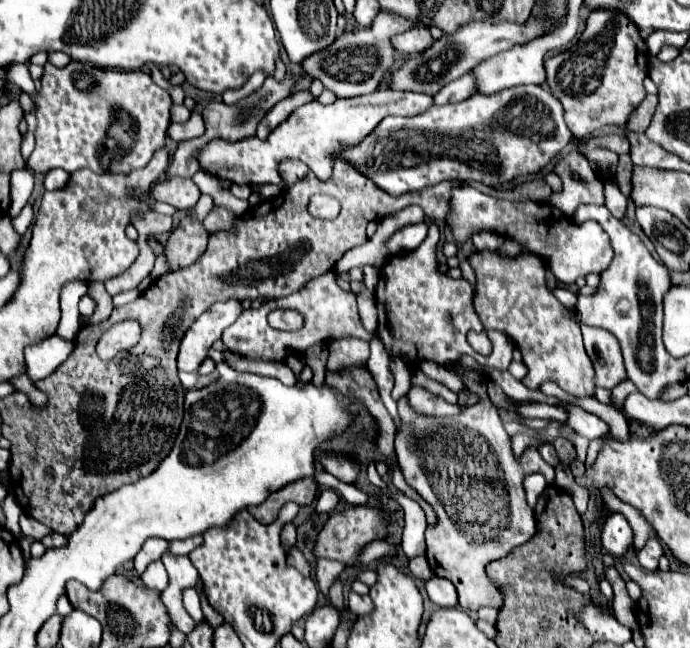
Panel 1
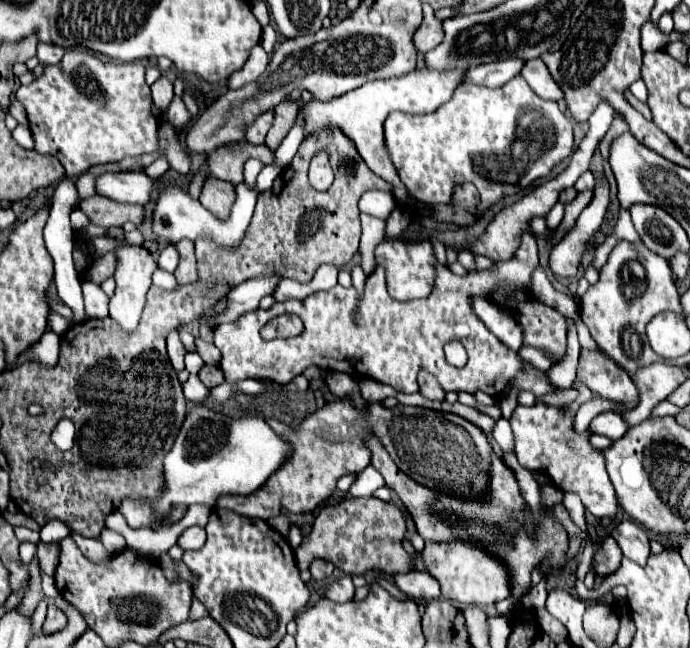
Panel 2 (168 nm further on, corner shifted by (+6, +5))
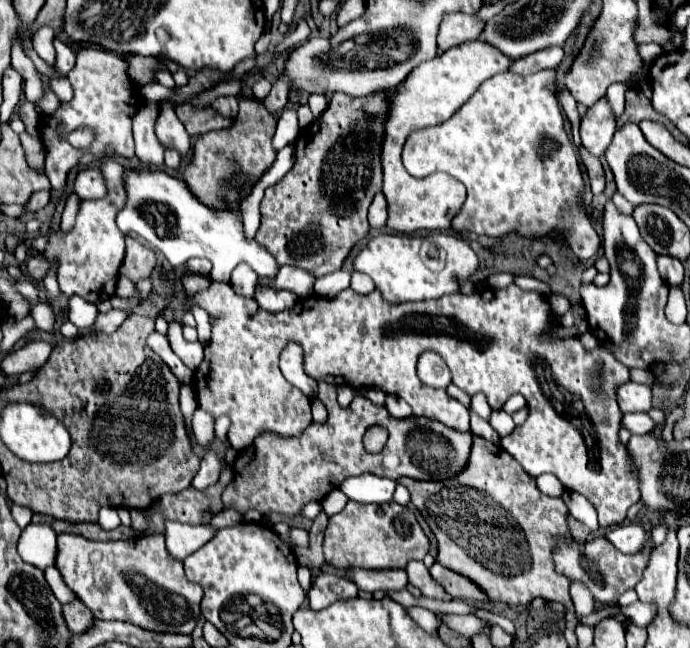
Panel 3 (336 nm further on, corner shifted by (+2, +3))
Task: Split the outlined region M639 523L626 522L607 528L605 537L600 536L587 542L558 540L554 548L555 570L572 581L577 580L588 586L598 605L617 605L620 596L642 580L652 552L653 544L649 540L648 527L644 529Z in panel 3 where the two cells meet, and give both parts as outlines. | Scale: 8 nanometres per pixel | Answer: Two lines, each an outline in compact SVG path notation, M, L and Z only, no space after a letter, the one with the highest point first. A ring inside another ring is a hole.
M640 521L626 522L620 526L607 528L605 538L626 555L638 554L650 541L648 527L644 529L642 525L638 525L639 523Z
M604 536L582 543L558 540L554 548L555 570L572 581L577 580L588 586L598 605L614 606L618 604L618 599L626 590L634 588L642 580L652 548L653 544L649 541L642 552L626 555L616 549Z

